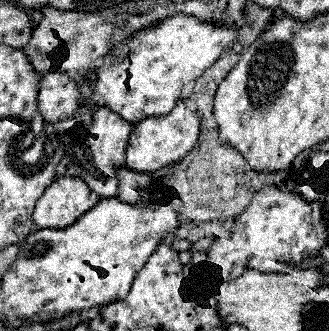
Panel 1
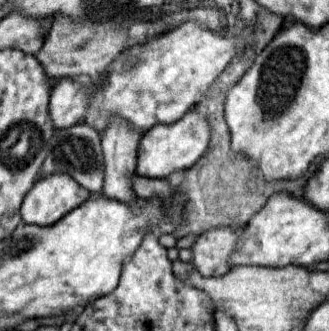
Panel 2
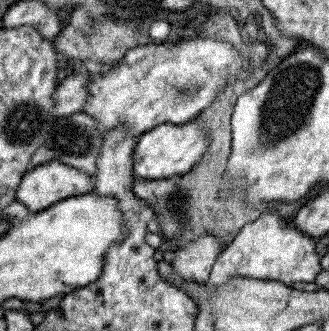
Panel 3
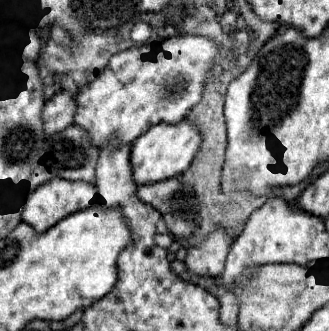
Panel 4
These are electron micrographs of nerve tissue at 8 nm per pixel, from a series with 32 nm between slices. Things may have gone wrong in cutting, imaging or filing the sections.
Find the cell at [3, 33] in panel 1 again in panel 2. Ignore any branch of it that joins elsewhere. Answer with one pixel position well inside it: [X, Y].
[15, 31]

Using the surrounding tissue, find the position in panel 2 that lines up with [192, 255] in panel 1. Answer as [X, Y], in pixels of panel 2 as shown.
[179, 250]

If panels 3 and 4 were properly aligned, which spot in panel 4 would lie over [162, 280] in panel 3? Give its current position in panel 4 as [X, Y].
[179, 279]

